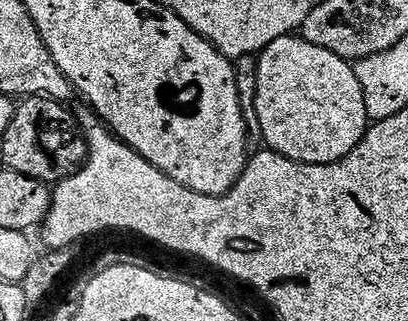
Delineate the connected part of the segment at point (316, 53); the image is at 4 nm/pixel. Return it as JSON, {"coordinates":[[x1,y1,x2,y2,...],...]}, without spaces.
{"coordinates":[[291,34,284,38,276,38,257,57,258,73,254,76,254,112,258,115,258,128,262,131,262,136,266,139,265,147,272,152,279,152,281,156,286,156,290,160,295,160,297,164,335,164,337,160,343,160,347,154,354,149,360,141,366,137,368,121,366,119,366,107,364,106,364,90,354,73,354,64,349,60,343,60,331,50,321,49,311,42,302,39,301,35]]}

